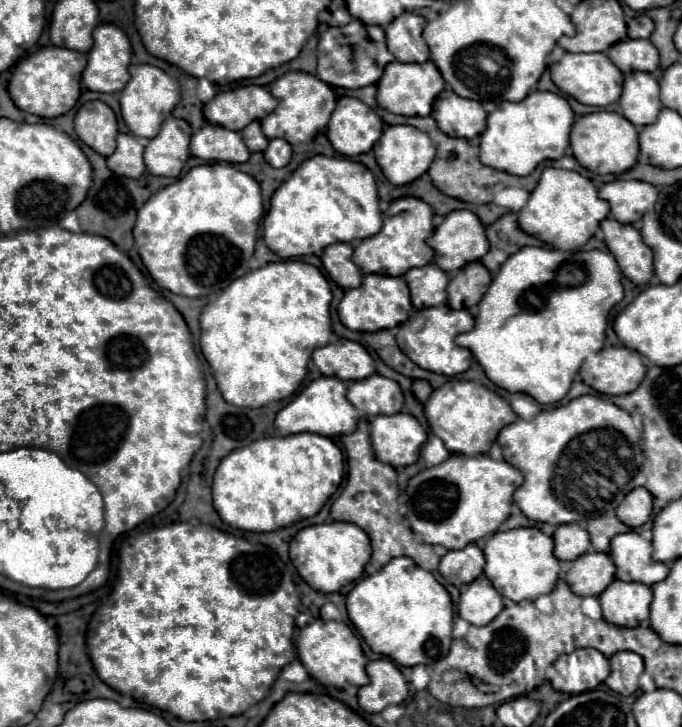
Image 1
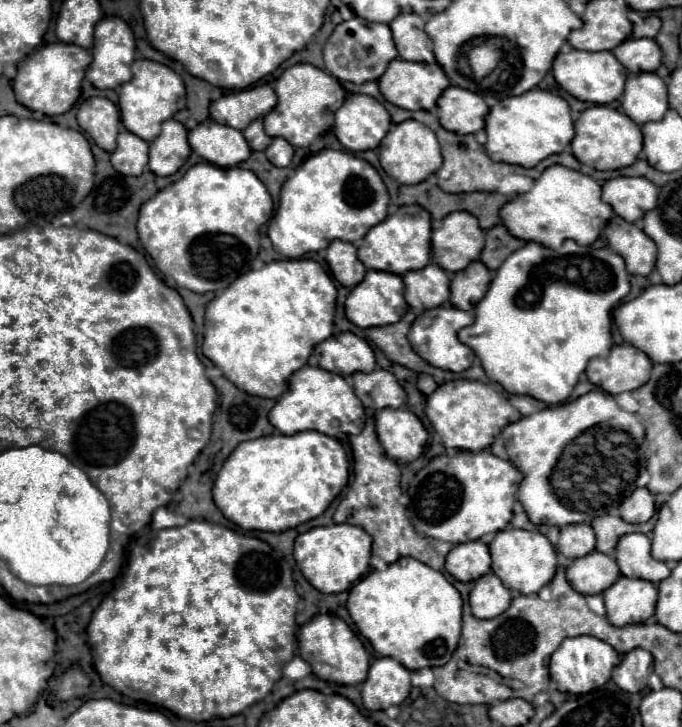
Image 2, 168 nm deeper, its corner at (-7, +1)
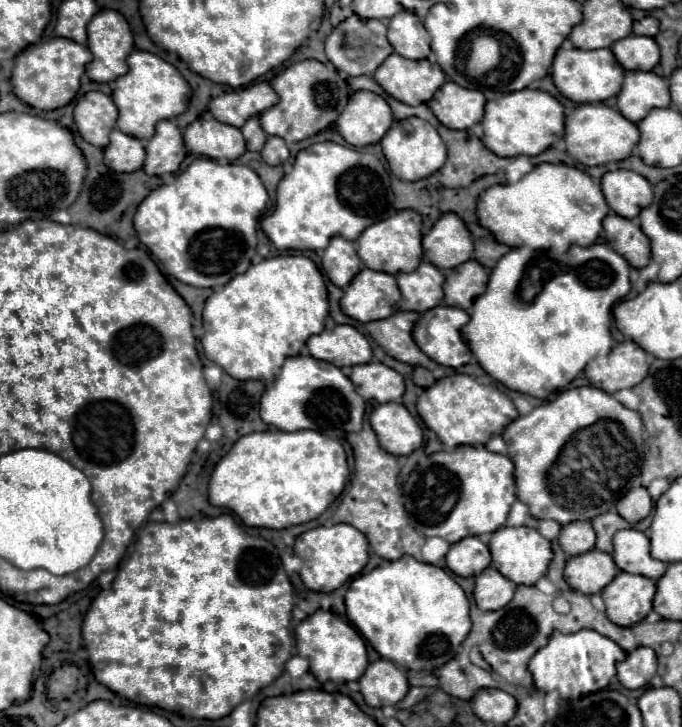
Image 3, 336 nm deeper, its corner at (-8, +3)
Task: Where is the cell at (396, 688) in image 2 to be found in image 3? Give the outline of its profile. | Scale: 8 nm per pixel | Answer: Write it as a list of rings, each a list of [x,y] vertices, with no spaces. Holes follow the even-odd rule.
[[[378,659],[368,665],[360,677],[360,691],[370,707],[396,705],[410,689],[410,681],[404,669],[388,659]]]

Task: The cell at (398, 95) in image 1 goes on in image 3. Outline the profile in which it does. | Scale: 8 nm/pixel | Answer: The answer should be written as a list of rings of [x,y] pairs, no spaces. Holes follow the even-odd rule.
[[[392,53],[374,73],[374,79],[378,81],[378,85],[392,95],[394,99],[406,103],[406,105],[420,105],[420,103],[428,103],[432,99],[432,95],[438,91],[438,87],[446,81],[444,71],[440,69],[438,63],[430,63],[428,59],[420,59],[420,61],[412,61],[412,59],[404,59],[396,53]]]

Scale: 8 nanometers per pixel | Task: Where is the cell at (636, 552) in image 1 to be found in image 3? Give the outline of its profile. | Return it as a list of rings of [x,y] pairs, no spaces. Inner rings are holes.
[[[624,529],[614,535],[614,563],[632,575],[644,575],[654,581],[660,579],[666,571],[666,563],[652,559],[650,555],[650,539],[646,533],[636,529]]]

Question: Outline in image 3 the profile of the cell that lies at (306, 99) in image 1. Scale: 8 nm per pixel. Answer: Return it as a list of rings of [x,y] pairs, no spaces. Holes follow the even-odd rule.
[[[304,59],[286,67],[276,75],[272,87],[280,95],[280,103],[264,111],[260,115],[260,123],[266,135],[282,137],[286,143],[304,141],[330,127],[338,119],[350,97],[350,87],[340,77],[336,67],[332,63],[320,63],[314,59]]]

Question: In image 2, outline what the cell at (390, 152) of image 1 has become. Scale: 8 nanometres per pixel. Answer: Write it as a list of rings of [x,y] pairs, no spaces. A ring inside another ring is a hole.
[[[407,119],[403,123],[391,125],[389,133],[383,137],[379,145],[379,161],[389,177],[393,177],[403,185],[415,185],[425,181],[429,175],[433,175],[441,167],[443,157],[435,133],[427,125],[415,119]]]

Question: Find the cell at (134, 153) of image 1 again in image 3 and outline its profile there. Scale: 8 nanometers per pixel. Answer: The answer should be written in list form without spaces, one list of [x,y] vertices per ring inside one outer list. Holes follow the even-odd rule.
[[[114,129],[110,133],[110,145],[104,149],[104,163],[120,173],[138,171],[144,165],[144,143]]]

